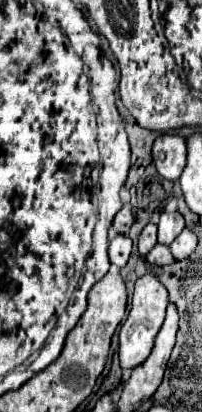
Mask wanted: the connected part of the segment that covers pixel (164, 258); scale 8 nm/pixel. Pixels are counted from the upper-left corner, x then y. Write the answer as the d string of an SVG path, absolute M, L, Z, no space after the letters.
M157 243L151 251L149 251L149 255L145 257L151 265L169 265L169 263L173 263L175 259L173 259L173 255L171 255L171 251L169 251L169 247L167 245L161 245L161 243Z

